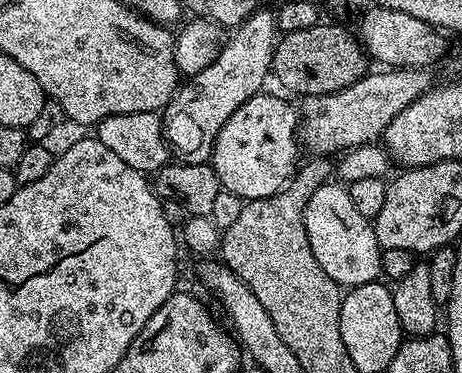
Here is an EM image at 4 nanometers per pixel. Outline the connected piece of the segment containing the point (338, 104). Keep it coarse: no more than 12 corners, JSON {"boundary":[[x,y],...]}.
{"boundary":[[430,69],[367,72],[301,102],[307,154],[377,142]]}

